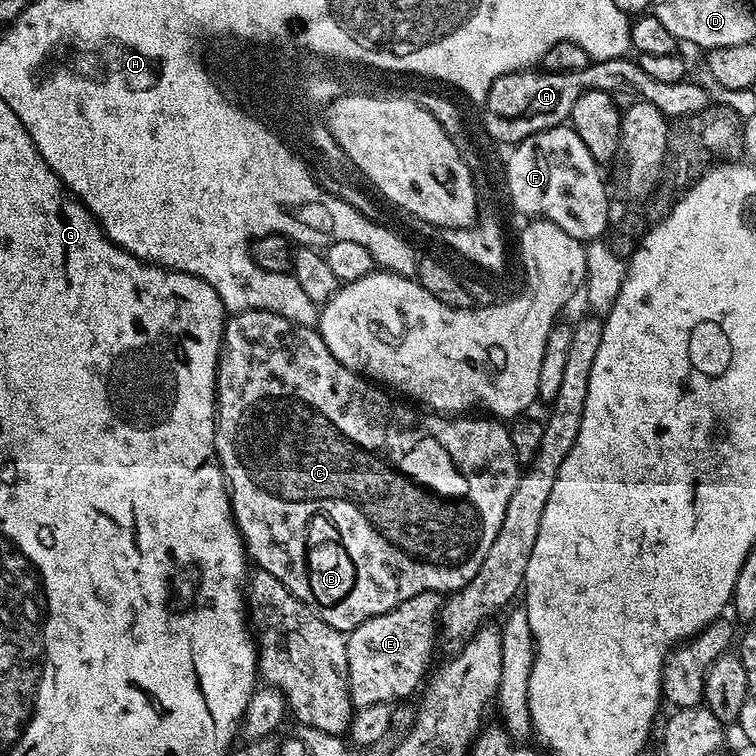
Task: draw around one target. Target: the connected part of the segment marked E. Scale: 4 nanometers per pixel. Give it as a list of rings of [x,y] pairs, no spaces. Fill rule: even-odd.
[[[423,592],[347,633],[348,696],[353,709],[404,700],[425,683],[432,651],[438,648],[441,603],[441,593]]]

